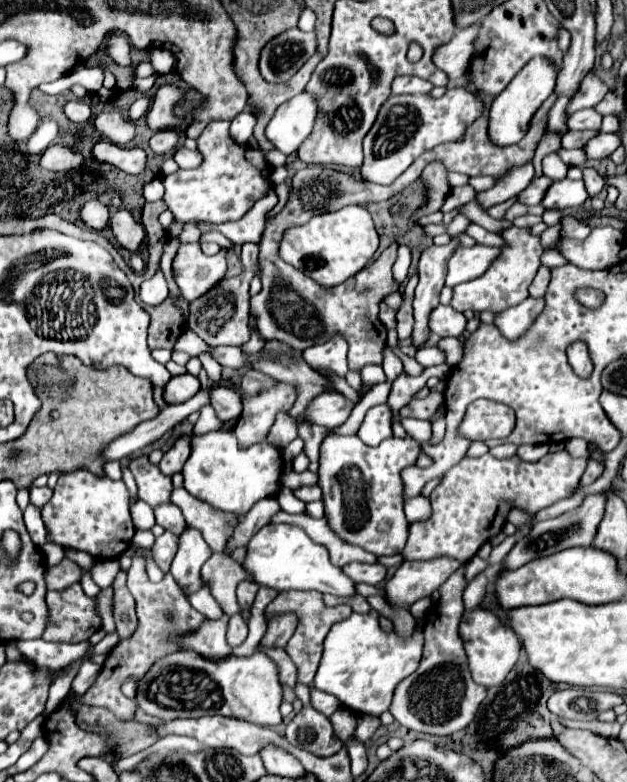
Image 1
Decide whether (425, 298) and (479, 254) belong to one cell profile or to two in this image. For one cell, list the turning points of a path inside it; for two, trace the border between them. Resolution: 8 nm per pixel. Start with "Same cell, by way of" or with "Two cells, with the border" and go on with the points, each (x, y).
Two cells, with the border (445, 286), (448, 261), (450, 260), (452, 253), (461, 245)

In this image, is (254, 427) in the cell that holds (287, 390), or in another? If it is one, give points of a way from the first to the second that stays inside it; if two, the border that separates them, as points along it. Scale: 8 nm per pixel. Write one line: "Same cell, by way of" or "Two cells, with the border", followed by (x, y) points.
Same cell, by way of (273, 409)

